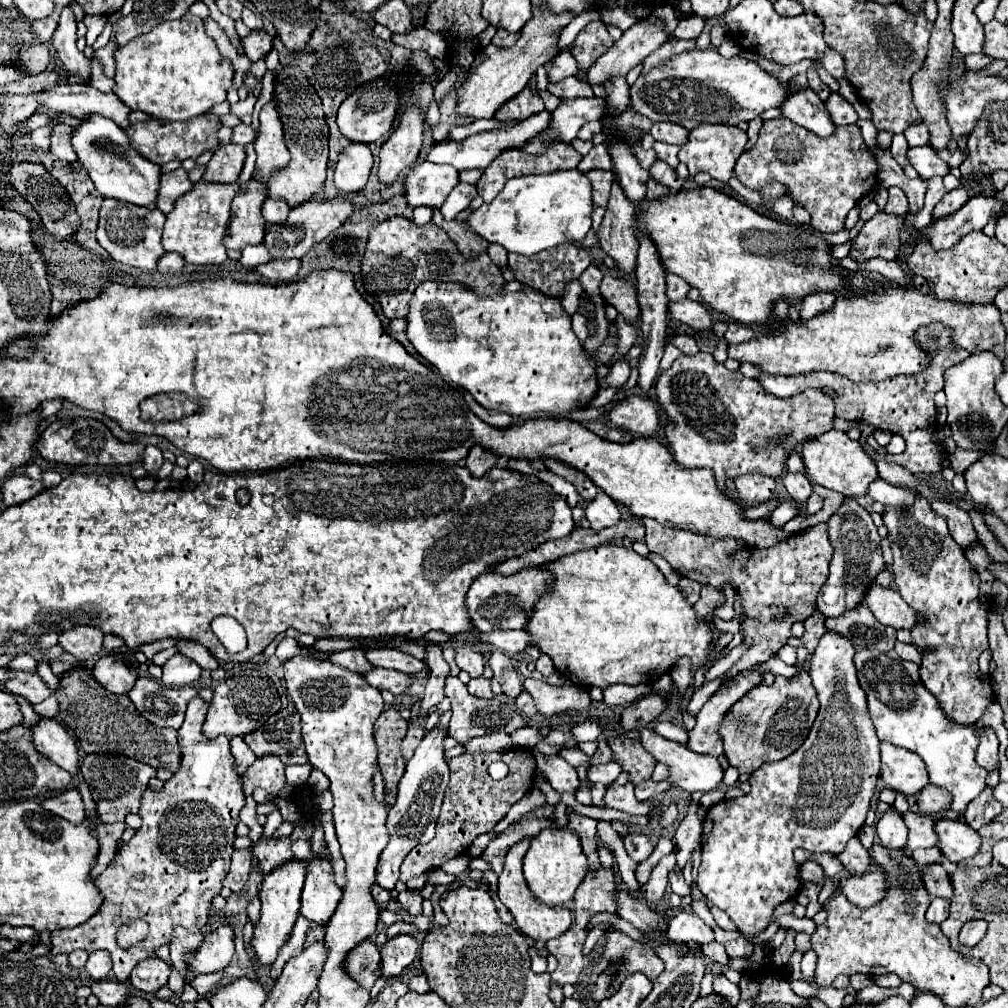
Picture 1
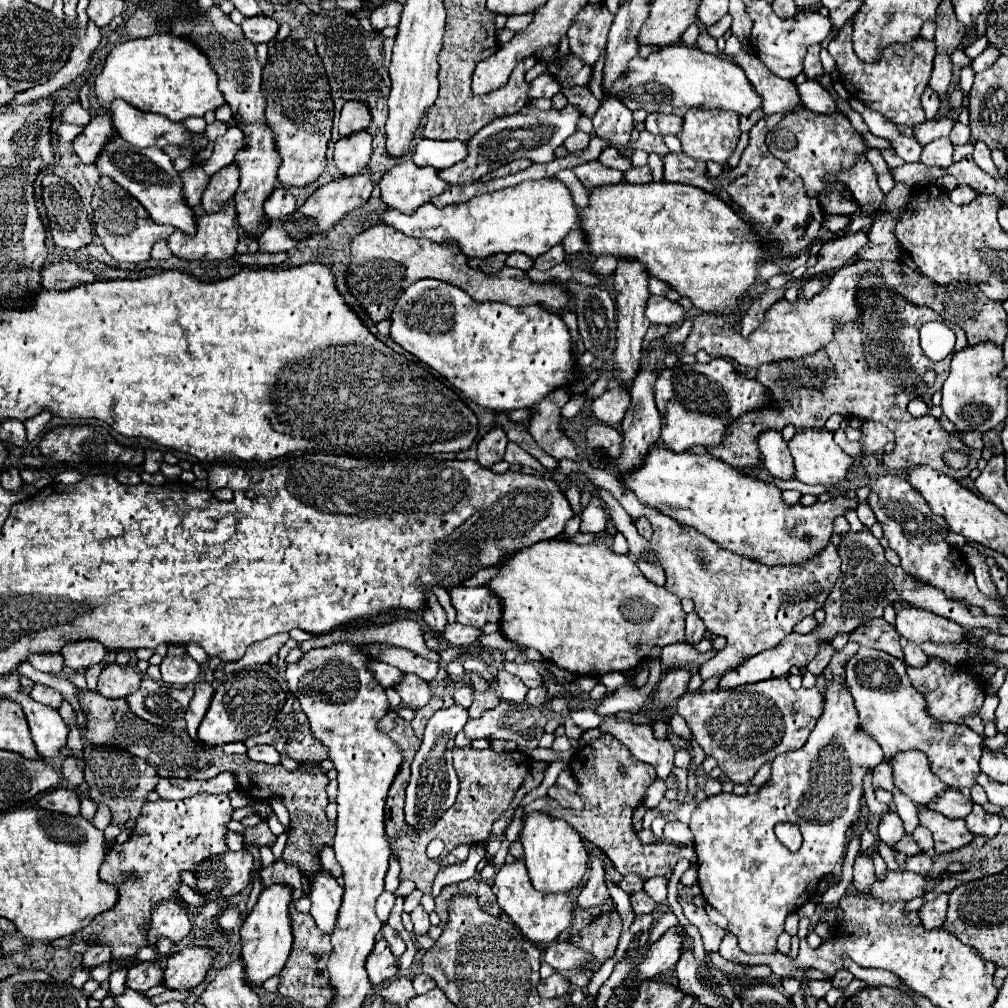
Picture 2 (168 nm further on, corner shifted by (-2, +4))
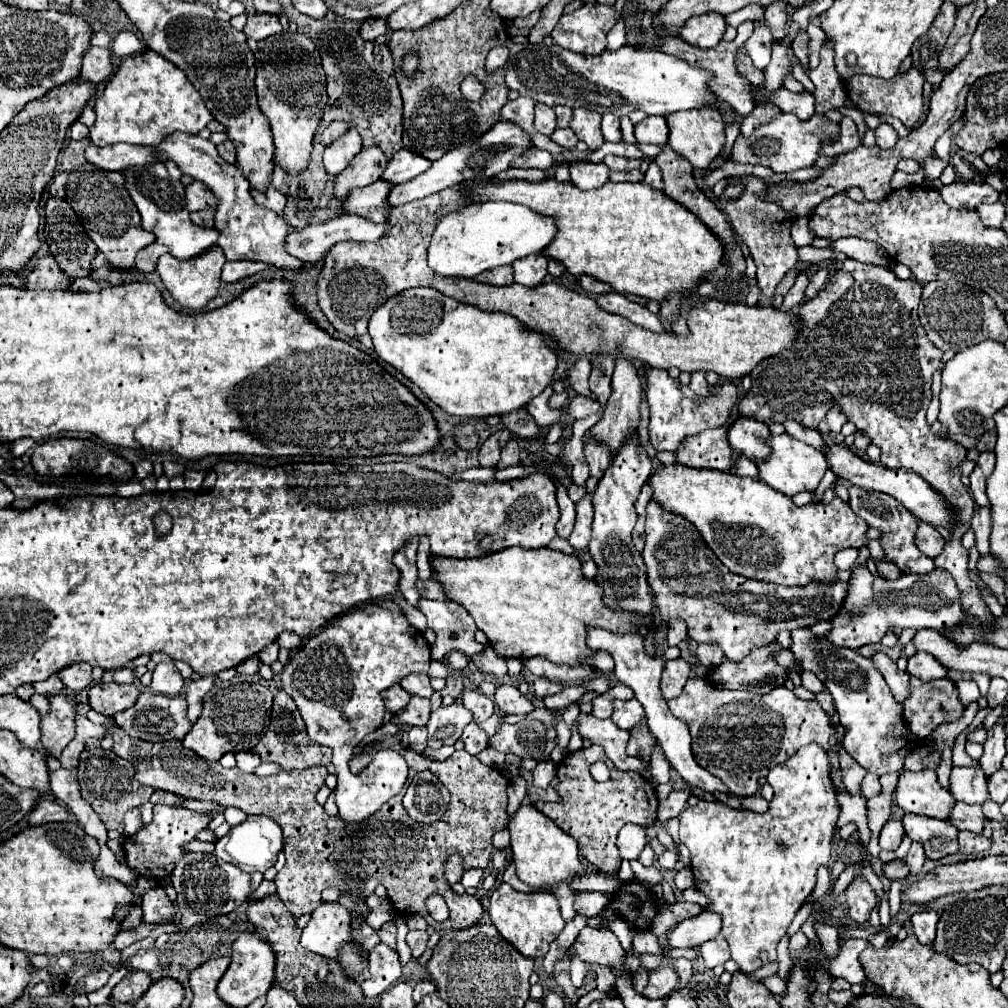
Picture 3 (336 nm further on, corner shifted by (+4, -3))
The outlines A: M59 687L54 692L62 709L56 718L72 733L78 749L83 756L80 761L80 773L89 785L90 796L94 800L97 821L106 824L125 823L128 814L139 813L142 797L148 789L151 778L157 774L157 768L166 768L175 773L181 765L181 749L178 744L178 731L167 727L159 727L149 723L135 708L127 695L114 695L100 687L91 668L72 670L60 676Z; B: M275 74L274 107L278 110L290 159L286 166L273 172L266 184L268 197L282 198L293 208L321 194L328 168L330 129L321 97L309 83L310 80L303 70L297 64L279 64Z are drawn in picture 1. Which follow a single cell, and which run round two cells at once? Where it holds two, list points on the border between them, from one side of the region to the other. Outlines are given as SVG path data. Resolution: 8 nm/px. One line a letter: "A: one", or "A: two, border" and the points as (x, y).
A: two, border (83, 754), (92, 752), (121, 754), (137, 759), (156, 769)
B: one

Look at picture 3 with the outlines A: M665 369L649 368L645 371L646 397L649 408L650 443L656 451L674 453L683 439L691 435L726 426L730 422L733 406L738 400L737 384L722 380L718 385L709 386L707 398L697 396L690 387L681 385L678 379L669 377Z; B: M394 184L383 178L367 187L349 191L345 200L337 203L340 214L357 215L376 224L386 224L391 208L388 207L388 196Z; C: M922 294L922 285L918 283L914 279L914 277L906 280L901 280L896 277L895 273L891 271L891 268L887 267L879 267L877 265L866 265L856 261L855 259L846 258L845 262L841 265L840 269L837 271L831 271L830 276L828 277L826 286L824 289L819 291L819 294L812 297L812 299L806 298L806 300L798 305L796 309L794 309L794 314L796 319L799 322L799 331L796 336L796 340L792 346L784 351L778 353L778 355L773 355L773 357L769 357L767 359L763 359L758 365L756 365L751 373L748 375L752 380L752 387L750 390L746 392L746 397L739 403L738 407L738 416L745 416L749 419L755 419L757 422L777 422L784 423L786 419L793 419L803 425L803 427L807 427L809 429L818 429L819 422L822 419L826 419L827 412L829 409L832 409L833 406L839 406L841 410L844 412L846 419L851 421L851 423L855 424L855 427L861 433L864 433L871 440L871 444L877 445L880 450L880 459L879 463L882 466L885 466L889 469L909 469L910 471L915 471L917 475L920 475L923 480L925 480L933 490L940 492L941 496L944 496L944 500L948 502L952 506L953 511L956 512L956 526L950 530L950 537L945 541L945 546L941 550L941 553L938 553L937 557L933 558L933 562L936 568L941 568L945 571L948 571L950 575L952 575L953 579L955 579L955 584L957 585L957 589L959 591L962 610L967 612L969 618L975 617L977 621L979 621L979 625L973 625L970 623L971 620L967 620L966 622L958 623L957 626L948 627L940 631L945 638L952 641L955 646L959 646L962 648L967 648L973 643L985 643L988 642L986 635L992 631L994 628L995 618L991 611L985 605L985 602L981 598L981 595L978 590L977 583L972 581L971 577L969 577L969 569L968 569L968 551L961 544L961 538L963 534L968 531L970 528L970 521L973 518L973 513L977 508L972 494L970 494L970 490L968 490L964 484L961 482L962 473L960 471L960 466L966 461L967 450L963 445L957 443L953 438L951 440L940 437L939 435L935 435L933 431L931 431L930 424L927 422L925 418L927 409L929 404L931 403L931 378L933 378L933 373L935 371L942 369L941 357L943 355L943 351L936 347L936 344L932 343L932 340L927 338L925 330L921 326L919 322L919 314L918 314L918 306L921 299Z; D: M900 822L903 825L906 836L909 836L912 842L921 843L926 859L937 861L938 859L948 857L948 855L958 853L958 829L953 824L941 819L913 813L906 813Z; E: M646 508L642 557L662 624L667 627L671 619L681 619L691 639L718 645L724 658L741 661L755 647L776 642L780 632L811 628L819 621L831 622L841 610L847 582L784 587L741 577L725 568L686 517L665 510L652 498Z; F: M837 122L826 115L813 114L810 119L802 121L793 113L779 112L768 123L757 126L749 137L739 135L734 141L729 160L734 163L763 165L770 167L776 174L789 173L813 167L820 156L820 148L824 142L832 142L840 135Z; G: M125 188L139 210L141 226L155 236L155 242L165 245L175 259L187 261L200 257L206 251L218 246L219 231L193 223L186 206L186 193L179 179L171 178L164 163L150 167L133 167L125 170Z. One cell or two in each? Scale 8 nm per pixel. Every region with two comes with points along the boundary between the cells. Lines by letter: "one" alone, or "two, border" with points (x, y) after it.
A: one
B: one
C: one
D: one
E: one
F: one
G: one

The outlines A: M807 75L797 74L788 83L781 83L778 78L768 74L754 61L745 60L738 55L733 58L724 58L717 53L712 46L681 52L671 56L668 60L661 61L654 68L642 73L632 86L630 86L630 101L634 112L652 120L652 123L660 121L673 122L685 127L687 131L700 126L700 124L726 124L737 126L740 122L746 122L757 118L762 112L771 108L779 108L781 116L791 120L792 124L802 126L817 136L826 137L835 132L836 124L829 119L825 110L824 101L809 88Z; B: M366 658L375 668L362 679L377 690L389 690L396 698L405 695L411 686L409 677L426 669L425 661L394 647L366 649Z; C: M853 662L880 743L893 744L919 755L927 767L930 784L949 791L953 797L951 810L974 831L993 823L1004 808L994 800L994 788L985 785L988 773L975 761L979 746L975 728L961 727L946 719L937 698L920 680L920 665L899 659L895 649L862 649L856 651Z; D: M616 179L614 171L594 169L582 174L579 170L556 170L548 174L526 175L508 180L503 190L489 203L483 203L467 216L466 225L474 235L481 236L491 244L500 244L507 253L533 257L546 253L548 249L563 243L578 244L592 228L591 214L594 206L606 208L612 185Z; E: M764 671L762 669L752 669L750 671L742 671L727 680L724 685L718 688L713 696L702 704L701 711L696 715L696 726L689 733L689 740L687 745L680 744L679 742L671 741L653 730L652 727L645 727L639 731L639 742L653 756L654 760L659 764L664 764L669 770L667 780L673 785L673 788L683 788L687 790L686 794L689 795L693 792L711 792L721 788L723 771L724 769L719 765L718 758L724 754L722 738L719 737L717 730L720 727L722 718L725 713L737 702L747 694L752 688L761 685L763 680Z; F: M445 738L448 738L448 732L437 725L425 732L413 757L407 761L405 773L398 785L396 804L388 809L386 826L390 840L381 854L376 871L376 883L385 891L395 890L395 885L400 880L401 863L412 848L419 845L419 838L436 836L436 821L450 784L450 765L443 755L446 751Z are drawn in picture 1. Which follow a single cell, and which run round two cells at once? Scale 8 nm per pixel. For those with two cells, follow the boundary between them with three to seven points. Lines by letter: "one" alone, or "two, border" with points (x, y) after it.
A: two, border (807, 87), (800, 86), (793, 89), (782, 99), (779, 108)
B: two, border (375, 667), (397, 669), (410, 676)
C: two, border (985, 786), (966, 806), (962, 816)
D: two, border (585, 174), (591, 186), (591, 201), (594, 205)
E: two, border (685, 745), (698, 754), (712, 755), (717, 758)
F: one

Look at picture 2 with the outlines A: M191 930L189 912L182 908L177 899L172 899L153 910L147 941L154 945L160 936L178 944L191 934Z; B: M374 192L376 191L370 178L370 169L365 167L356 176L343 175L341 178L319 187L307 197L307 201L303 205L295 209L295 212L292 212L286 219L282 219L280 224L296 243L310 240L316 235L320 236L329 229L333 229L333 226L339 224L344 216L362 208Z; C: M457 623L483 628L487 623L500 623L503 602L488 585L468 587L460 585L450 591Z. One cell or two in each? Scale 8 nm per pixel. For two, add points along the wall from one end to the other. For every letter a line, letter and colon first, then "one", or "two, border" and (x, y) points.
A: one
B: one
C: one

